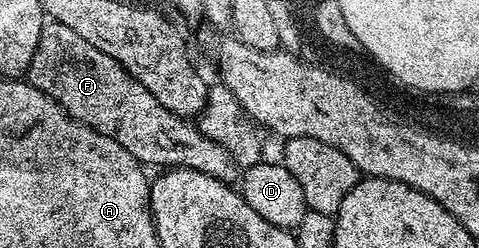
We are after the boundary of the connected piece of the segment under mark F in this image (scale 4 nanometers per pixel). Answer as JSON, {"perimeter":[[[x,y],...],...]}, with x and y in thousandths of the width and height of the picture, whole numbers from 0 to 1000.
{"perimeter":[[[115,89],[90,93],[75,218],[67,218],[58,331],[109,391],[154,484],[165,484],[175,508],[200,524],[213,548],[251,573],[251,589],[259,589],[259,605],[267,605],[267,621],[276,621],[276,637],[284,637],[299,669],[338,661],[330,669],[340,681],[399,677],[418,685],[453,726],[466,726],[470,742],[491,738],[493,665],[476,605],[468,605],[468,589],[443,573],[443,556],[434,556],[413,520],[411,496],[355,456],[301,343],[284,323],[276,294],[267,290],[259,262],[242,250],[240,234],[228,230],[225,218],[211,214],[142,105]]]}

